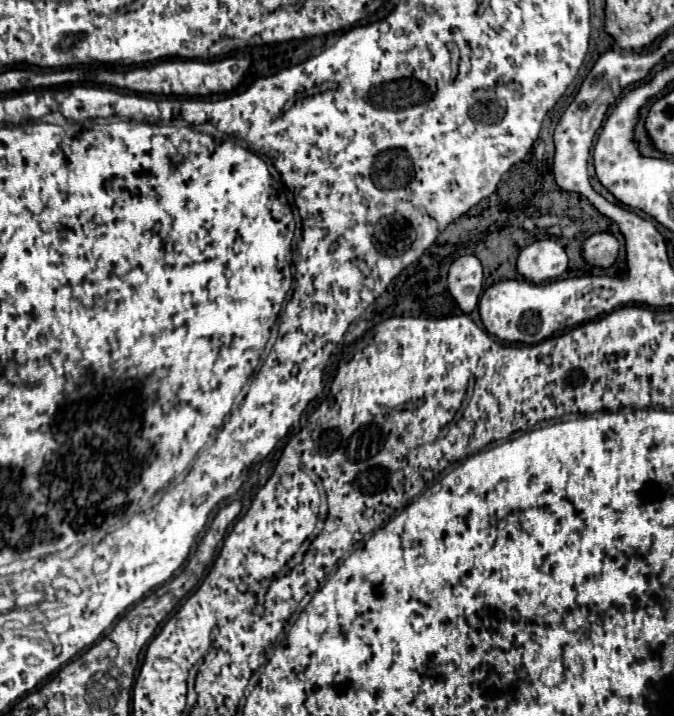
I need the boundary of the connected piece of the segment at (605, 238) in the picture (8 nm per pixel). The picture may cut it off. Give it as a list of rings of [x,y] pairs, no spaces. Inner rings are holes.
[[[594,234],[584,242],[584,256],[590,264],[608,268],[618,254],[618,240],[612,234]]]

